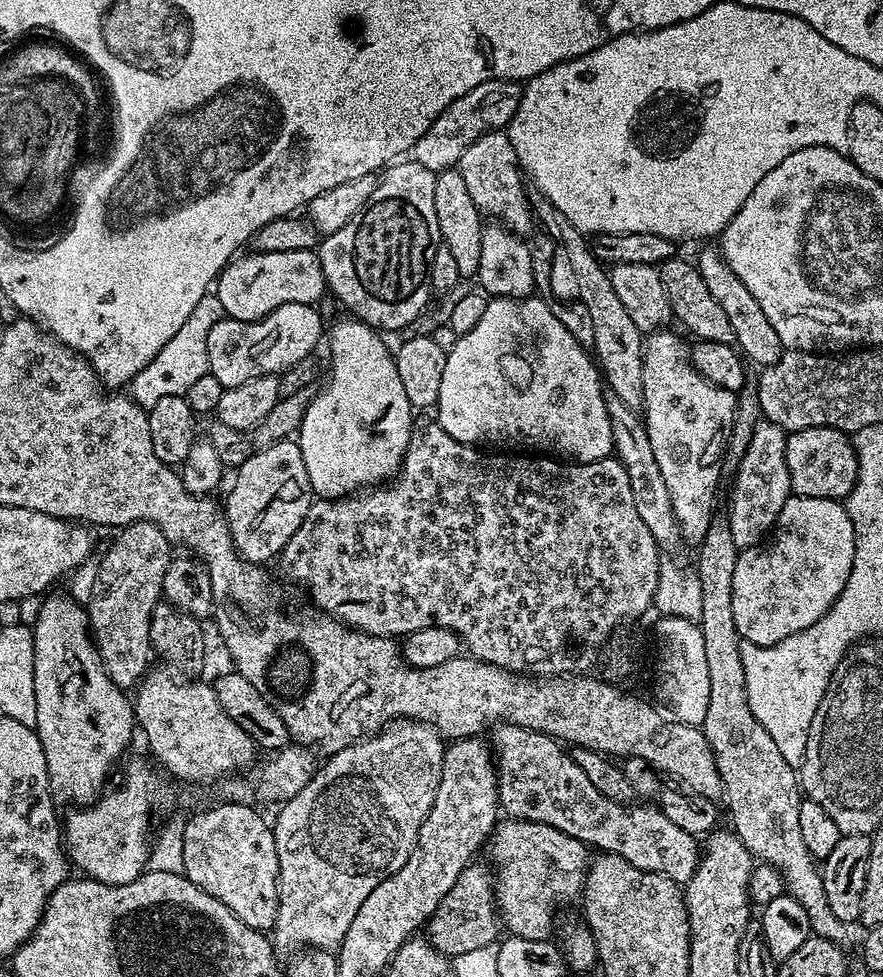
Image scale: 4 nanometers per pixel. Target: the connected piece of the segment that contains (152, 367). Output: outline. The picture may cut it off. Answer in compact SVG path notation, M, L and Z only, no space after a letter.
M214 294L201 298L198 306L190 310L190 316L182 322L181 328L169 335L166 346L162 346L162 350L158 350L158 354L154 354L142 370L138 370L130 385L132 399L147 410L154 406L154 402L167 396L187 397L190 386L194 386L198 378L209 375L206 338L210 338L210 330L214 330L222 319L225 319L222 302L218 302Z

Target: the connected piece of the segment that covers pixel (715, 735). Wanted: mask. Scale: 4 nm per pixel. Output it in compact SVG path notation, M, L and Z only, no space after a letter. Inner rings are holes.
M713 522L708 528L708 533L704 536L704 541L698 545L696 556L696 572L694 568L694 580L699 584L702 590L702 606L700 607L700 619L698 621L700 629L702 630L702 639L706 645L706 667L710 670L710 703L706 709L706 718L703 722L704 737L710 746L710 750L716 759L716 772L720 775L720 782L722 785L722 798L728 802L728 812L732 815L732 824L730 824L731 831L736 833L736 837L744 843L746 850L757 861L774 866L782 874L786 885L787 895L793 896L798 902L802 902L802 910L806 910L806 914L810 918L810 926L812 927L815 935L824 937L828 940L835 942L843 941L844 932L846 932L846 925L838 918L834 918L834 913L830 910L830 902L826 902L826 890L824 889L824 877L821 869L818 867L817 861L810 854L810 850L806 850L806 841L802 839L802 829L798 823L798 806L802 799L802 789L798 779L797 769L790 766L790 762L786 762L786 758L782 758L782 750L778 750L778 742L774 742L774 738L770 738L770 734L766 734L766 730L762 726L762 722L758 722L758 718L754 718L754 710L750 710L750 702L746 694L746 670L742 670L742 650L741 638L738 630L734 626L734 562L738 555L738 549L734 538L730 538L730 530L727 523Z

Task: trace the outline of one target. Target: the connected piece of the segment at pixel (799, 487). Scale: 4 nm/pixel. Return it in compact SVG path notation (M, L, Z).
M826 426L788 433L786 470L790 470L790 486L795 495L843 501L854 490L858 478L858 454L852 436Z

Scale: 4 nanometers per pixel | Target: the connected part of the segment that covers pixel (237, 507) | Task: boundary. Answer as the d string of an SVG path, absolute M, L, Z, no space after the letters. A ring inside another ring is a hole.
M292 438L266 446L266 450L246 458L235 472L236 481L226 503L232 544L242 559L264 566L267 560L275 561L279 557L286 542L294 538L294 530L302 526L302 518L306 518L314 502L310 474L306 474L300 445Z

